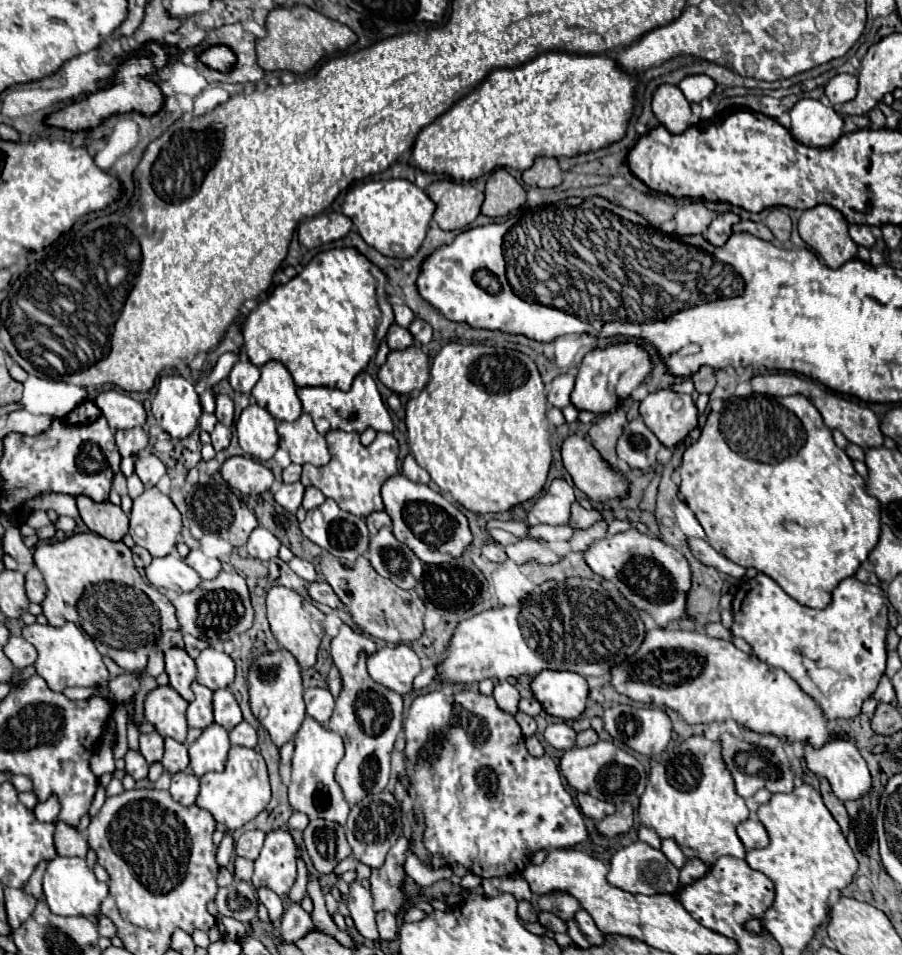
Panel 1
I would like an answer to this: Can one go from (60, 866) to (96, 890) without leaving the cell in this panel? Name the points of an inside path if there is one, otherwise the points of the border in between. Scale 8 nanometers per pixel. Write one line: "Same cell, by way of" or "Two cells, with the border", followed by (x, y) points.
Same cell, by way of (77, 882)

